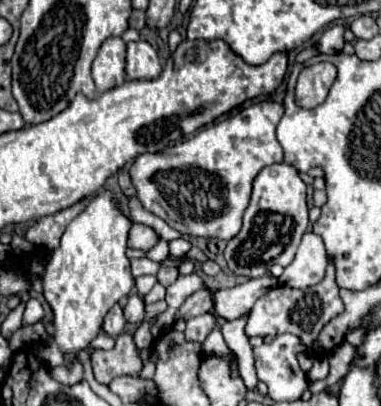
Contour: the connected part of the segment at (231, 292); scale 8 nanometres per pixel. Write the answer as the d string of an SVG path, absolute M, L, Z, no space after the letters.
M266 274L256 280L246 280L244 284L238 284L228 290L210 290L210 296L214 300L214 312L218 318L234 320L242 314L248 314L254 306L254 302L264 296L270 288L278 286L278 278L272 274Z

